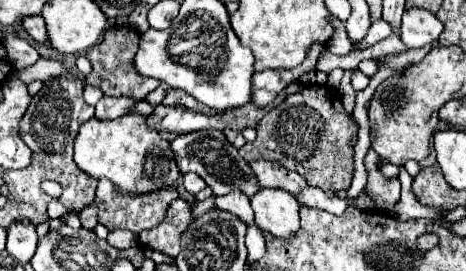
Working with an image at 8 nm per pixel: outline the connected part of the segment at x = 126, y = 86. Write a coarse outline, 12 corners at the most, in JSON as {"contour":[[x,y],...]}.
{"contour":[[109,28],[87,58],[85,78],[105,96],[145,100],[161,82],[135,74],[139,32]]}

